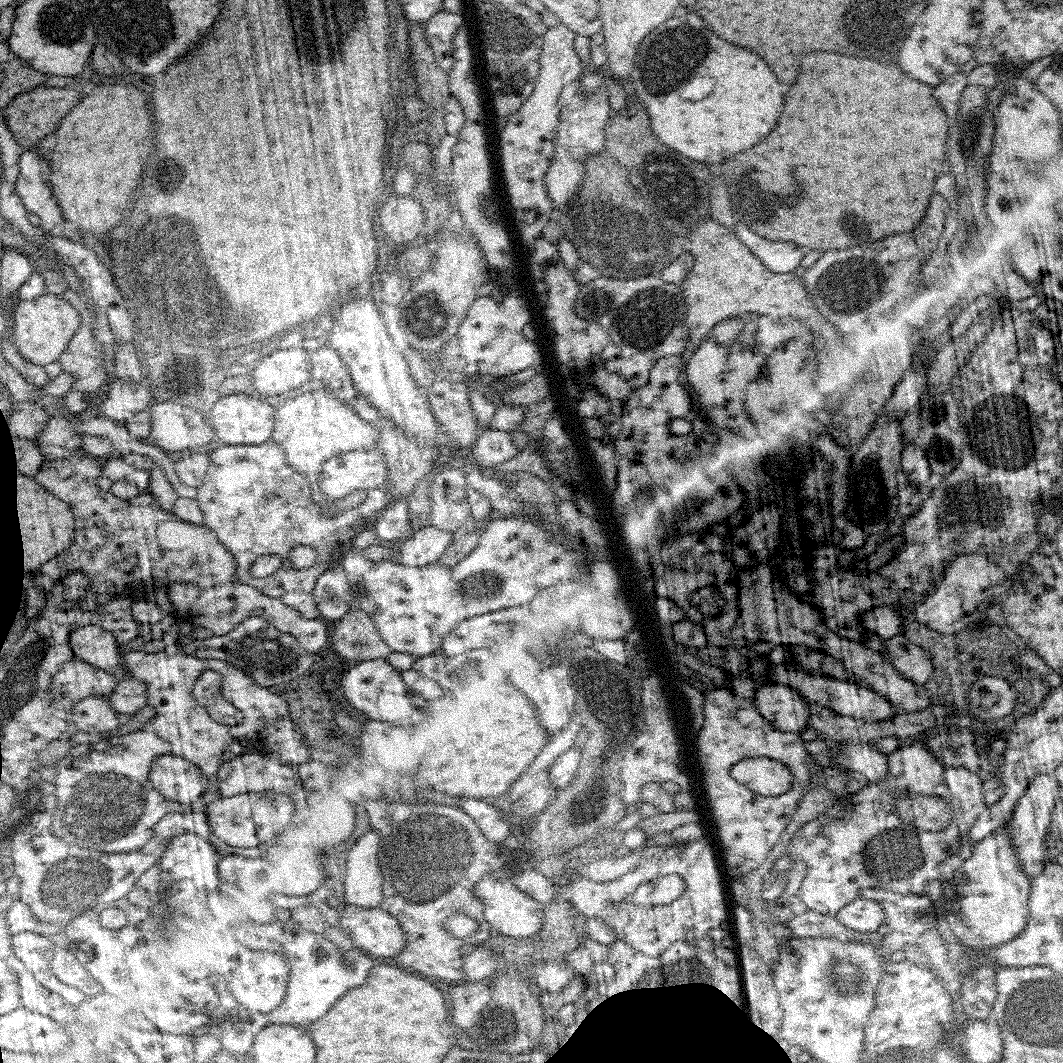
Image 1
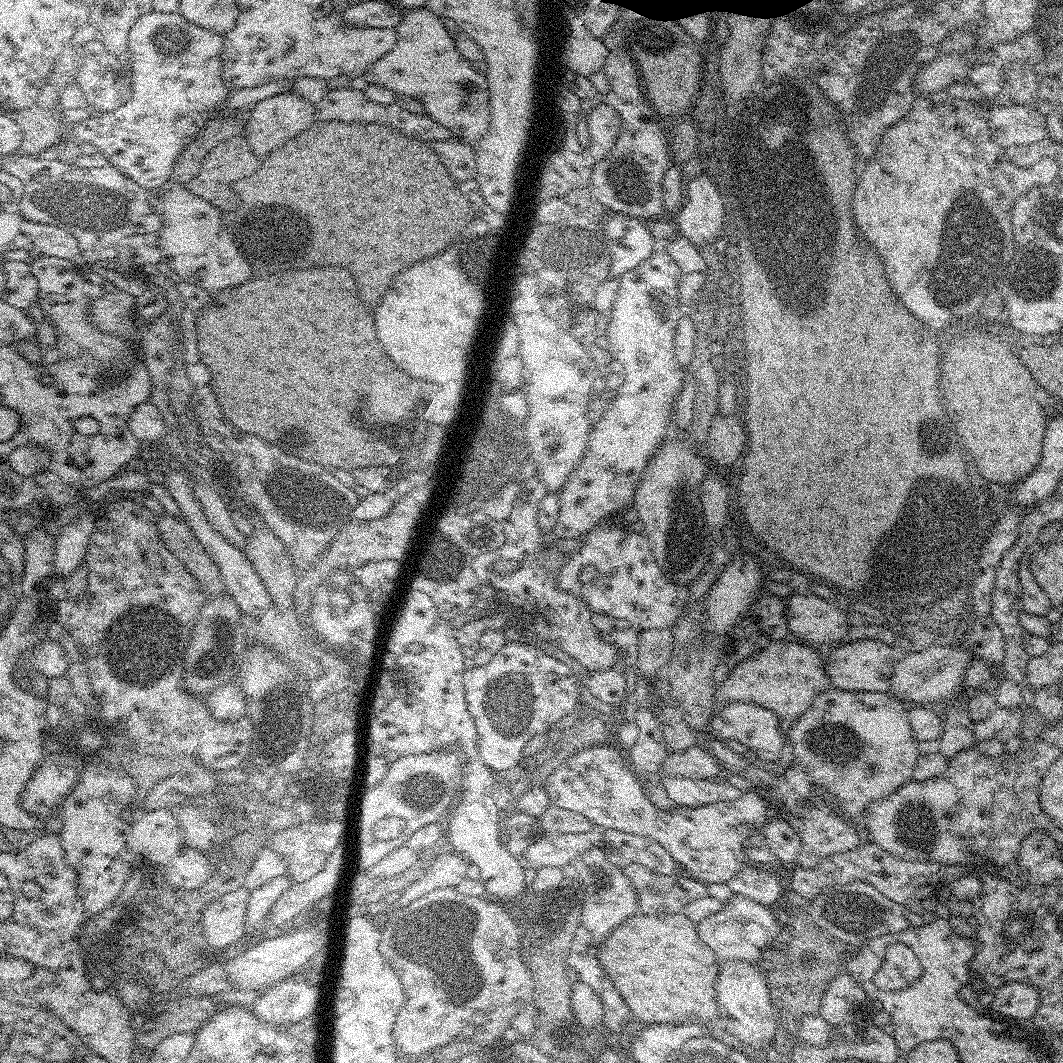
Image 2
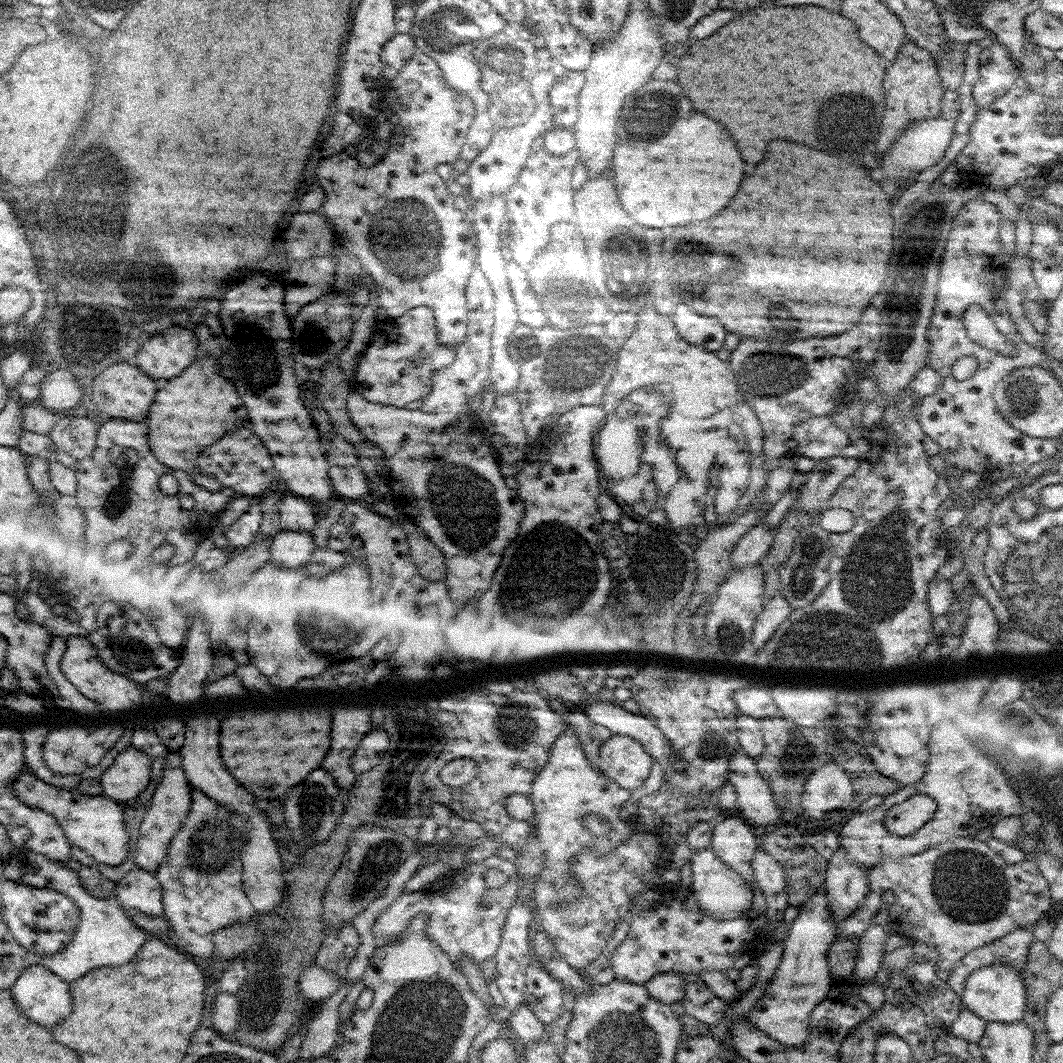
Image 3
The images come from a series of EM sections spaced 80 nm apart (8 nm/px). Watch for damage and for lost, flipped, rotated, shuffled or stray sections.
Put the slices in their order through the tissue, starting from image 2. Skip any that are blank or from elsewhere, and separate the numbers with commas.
2, 1, 3

